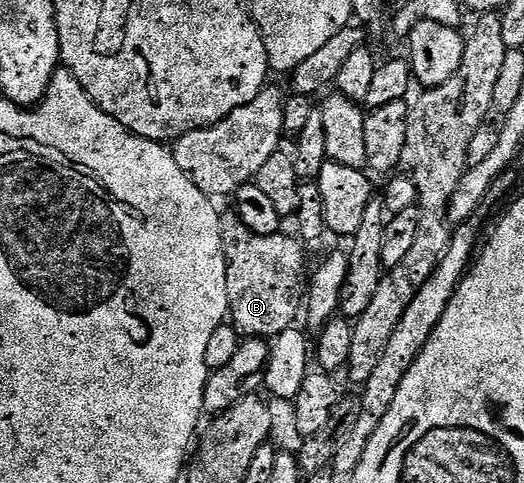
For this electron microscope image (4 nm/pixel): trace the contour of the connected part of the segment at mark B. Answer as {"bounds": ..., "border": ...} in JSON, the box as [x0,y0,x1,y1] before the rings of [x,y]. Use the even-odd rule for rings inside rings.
{"bounds":[220,212,300,339],"border":[[[223,212],[220,215],[220,240],[223,257],[228,257],[228,317],[238,335],[244,339],[273,339],[291,328],[300,309],[290,293],[292,283],[278,283],[278,275],[270,277],[270,267],[266,265],[266,249],[270,241],[266,241],[266,234],[253,233],[240,218]]]}

